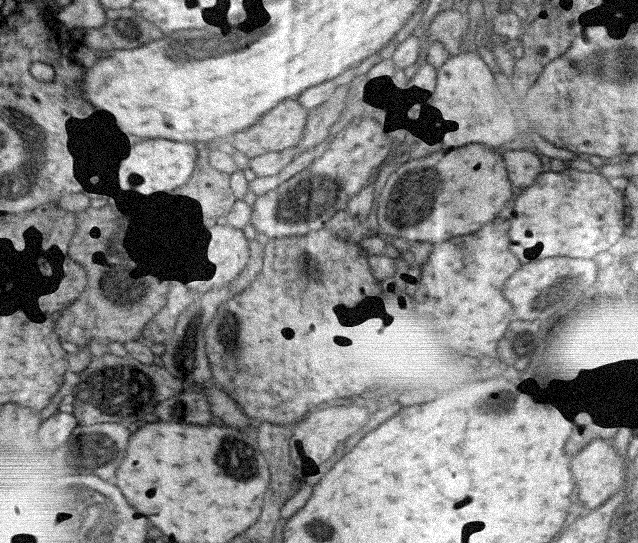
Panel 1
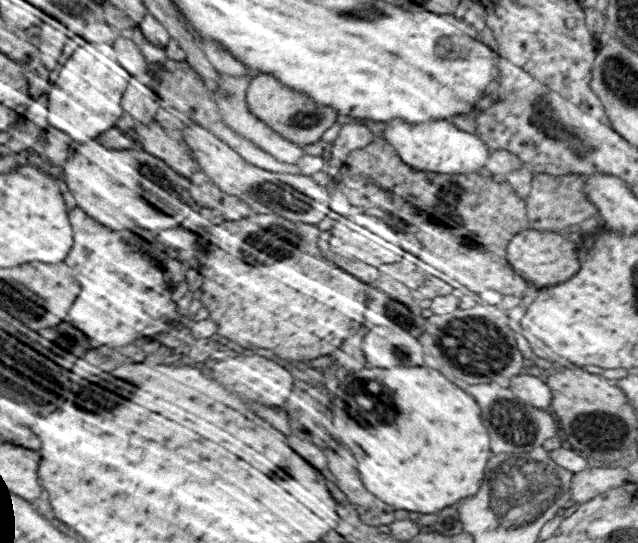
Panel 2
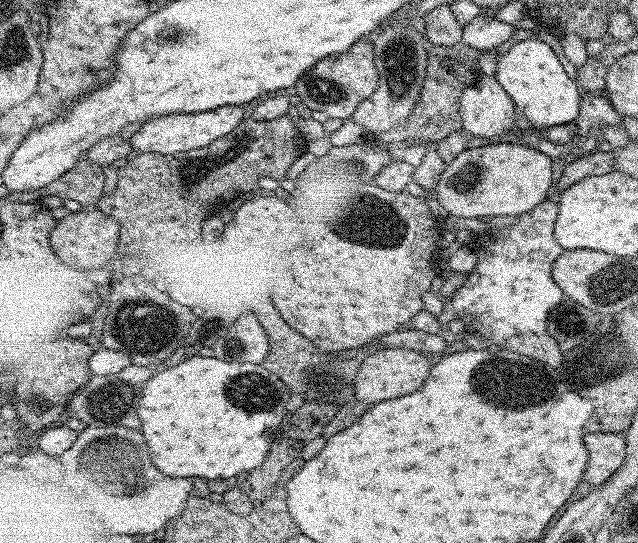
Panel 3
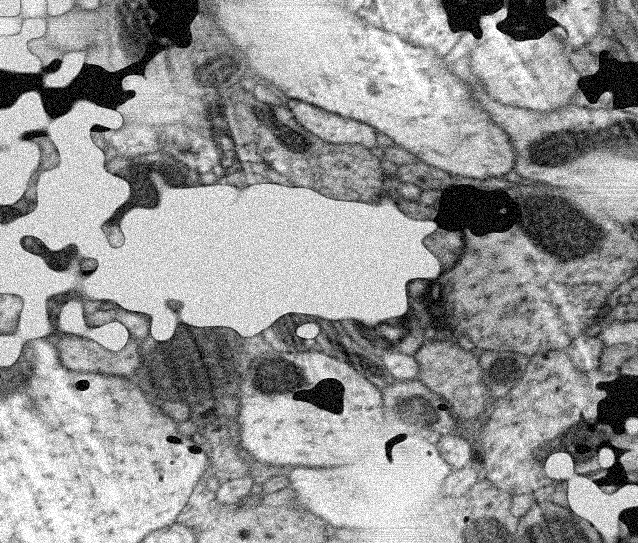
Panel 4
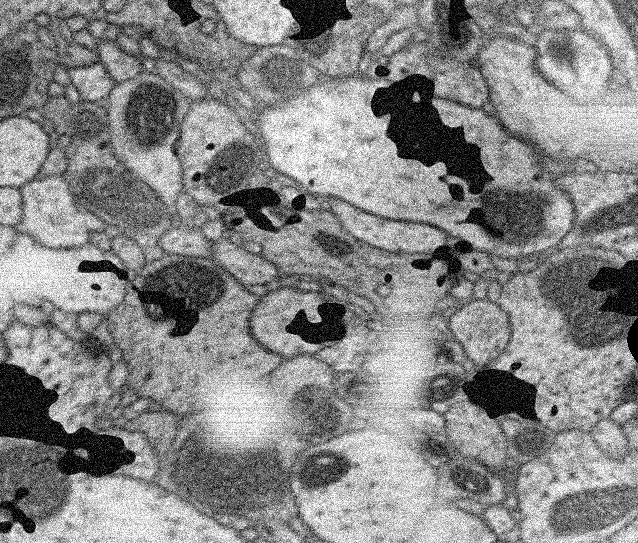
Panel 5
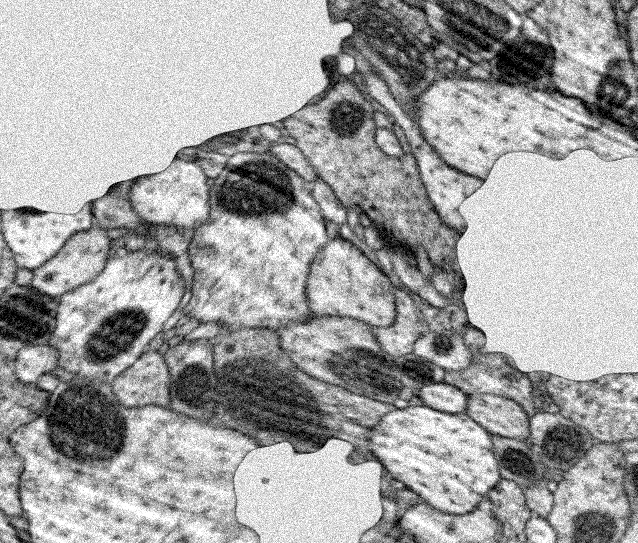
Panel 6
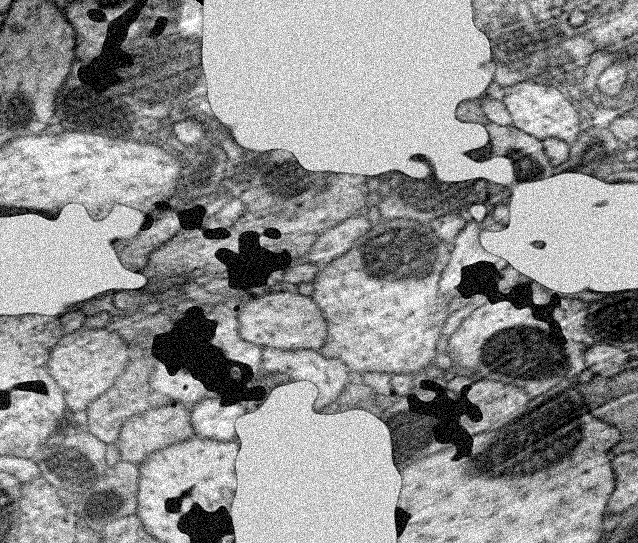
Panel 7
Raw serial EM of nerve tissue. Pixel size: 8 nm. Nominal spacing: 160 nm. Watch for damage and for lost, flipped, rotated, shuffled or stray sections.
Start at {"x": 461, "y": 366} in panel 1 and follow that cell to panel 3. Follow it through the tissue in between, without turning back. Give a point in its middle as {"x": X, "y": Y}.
{"x": 545, "y": 348}

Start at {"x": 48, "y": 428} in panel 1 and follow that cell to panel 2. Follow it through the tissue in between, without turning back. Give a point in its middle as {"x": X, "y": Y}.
{"x": 532, "y": 391}

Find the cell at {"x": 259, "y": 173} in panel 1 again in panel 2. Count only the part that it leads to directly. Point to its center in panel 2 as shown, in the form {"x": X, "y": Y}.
{"x": 229, "y": 102}

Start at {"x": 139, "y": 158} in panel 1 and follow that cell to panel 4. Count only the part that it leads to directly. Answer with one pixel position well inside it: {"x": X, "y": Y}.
{"x": 330, "y": 128}

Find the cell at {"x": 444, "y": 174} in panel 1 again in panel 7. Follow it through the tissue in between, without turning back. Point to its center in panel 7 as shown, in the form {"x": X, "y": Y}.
{"x": 478, "y": 253}

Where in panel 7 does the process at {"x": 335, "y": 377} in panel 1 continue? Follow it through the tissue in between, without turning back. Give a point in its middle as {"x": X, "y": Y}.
{"x": 380, "y": 321}

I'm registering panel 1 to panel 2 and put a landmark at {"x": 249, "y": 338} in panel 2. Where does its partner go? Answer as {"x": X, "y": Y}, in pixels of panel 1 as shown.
{"x": 346, "y": 385}

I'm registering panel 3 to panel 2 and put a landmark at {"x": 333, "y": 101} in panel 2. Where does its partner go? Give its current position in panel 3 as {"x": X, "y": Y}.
{"x": 297, "y": 75}

